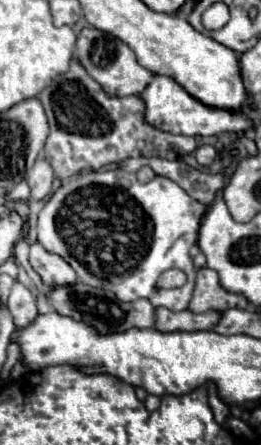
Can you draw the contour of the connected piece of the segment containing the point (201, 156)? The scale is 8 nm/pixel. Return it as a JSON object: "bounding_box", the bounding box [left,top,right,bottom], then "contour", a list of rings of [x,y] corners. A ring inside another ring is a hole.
{"bounding_box":[195,146,217,166],"contour":[[[199,146],[195,150],[195,158],[201,166],[211,166],[213,160],[217,158],[217,150],[215,150],[215,146]]]}

